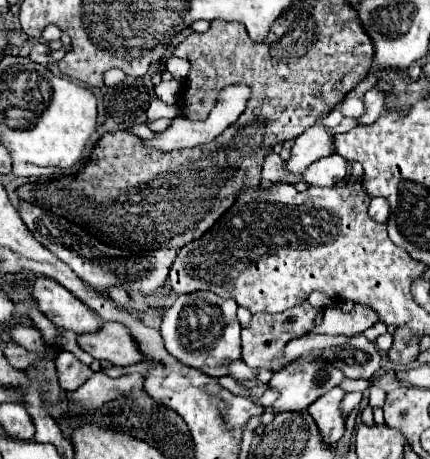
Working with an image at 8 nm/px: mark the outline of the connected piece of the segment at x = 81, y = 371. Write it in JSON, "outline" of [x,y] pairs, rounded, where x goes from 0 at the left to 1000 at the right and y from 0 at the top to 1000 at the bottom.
{"outline":[[[149,763],[135,771],[126,797],[130,797],[130,815],[135,815],[135,837],[153,854],[181,850],[219,815],[209,806],[209,797],[191,793],[172,771],[149,767]]]}

